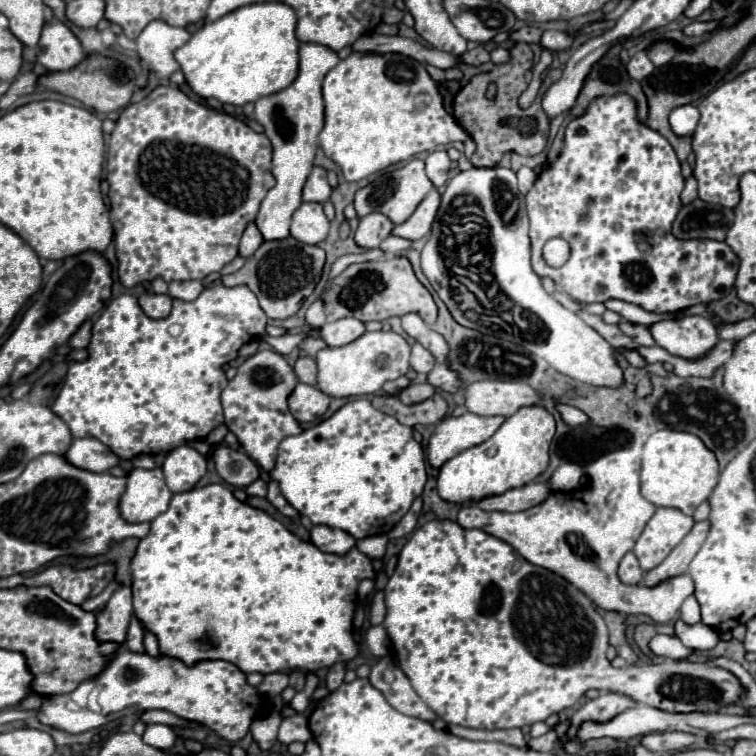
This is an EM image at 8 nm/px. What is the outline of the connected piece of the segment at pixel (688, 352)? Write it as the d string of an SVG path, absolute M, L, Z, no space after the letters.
M683 316L683 318L677 318L677 320L659 320L655 324L649 326L655 342L665 348L667 352L675 354L675 356L681 356L681 358L689 358L689 360L695 360L695 358L701 358L705 352L709 352L715 344L717 344L717 326L713 324L711 318L707 316Z

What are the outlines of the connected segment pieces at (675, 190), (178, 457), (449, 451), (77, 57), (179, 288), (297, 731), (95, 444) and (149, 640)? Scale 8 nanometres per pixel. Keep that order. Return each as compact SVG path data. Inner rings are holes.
M629 94L595 98L595 102L591 102L591 110L567 126L565 144L559 158L539 174L537 182L525 196L531 222L531 263L541 278L545 292L551 296L555 292L567 294L571 300L581 302L579 304L585 306L585 310L589 302L619 298L657 314L677 312L699 302L713 302L727 296L739 270L737 254L725 242L679 242L671 234L671 224L681 208L679 194L683 184L685 180L681 176L681 166L671 150L671 144L661 134L655 134L655 130L637 120L635 100ZM555 236L567 240L571 246L571 258L561 268L551 268L541 260L543 244Z
M179 446L165 456L161 470L171 492L187 492L205 476L207 462L195 448Z
M471 412L441 420L429 438L427 446L429 464L433 468L441 468L455 454L485 442L495 434L503 420L505 420L503 416L479 416Z
M53 20L53 22L43 26L43 32L41 32L41 38L39 38L35 52L37 52L37 60L49 72L69 70L85 58L81 42L59 20Z
M187 280L187 282L169 282L169 296L179 298L179 300L195 300L203 292L203 284L197 280Z
M293 714L285 718L279 726L279 742L281 744L291 744L291 742L309 742L311 730L307 726L307 718L303 714Z
M73 438L63 458L69 464L89 472L107 472L119 464L119 458L115 458L115 454L111 454L111 450L95 438Z
M143 628L143 631L144 631L143 643L147 654L153 657L158 657L158 655L160 656L161 652L159 652L159 644L157 638L153 634L151 634L148 630L145 630L145 628Z

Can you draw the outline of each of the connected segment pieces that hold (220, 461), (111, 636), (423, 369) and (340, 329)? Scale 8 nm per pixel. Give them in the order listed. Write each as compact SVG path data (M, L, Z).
M217 446L213 460L219 476L231 486L247 488L259 478L259 466L247 454L241 454L229 446Z
M131 585L119 588L109 599L107 604L97 610L95 620L95 640L99 642L115 642L119 648L123 648L127 640L127 628L131 622L132 590Z
M413 344L411 348L411 368L415 372L421 372L421 374L427 374L435 364L435 358L431 358L431 352L419 344Z
M341 318L333 324L325 324L321 328L321 338L327 342L327 346L345 346L353 340L357 340L365 332L365 324L357 318Z

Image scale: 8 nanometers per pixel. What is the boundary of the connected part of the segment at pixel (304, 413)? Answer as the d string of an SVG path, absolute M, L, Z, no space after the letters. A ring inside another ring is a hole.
M299 382L289 396L289 410L299 422L315 422L319 416L323 416L329 408L331 398L323 394L315 386L307 386Z

